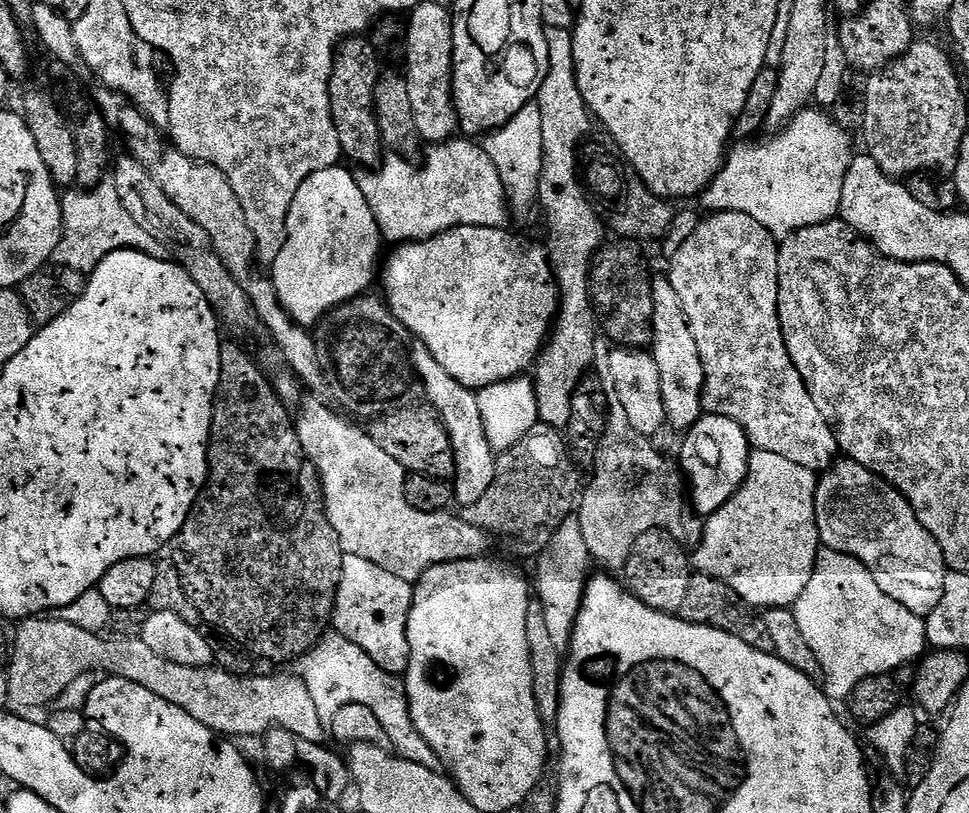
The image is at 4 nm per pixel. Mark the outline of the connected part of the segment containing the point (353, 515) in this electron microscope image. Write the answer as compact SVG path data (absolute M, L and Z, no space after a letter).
M309 399L309 404L305 406L300 412L300 417L295 417L294 427L296 430L296 437L300 443L300 451L314 467L320 471L320 484L324 487L322 499L324 502L324 512L328 515L328 525L336 531L336 537L340 540L340 546L345 553L350 556L357 556L358 558L366 558L366 562L374 562L374 566L382 566L382 570L390 570L390 574L394 574L398 578L415 582L423 576L428 568L433 568L436 564L448 564L452 560L474 560L485 555L484 552L488 548L489 537L480 528L470 526L459 515L447 516L447 511L441 510L438 512L423 512L418 510L411 502L408 501L408 496L404 492L404 481L406 473L404 467L398 462L394 462L394 458L390 458L390 454L386 454L386 450L382 450L382 446L378 446L367 431L364 432L354 424L350 424L344 417L339 416L332 408L327 408L324 402L319 399Z

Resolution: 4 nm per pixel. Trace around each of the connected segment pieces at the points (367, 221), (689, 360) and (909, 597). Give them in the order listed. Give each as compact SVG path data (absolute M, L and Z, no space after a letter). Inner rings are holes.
M344 166L318 170L318 174L310 174L310 178L306 178L306 182L302 182L302 186L298 186L298 194L294 194L294 202L290 206L288 217L286 218L286 230L288 231L288 235L282 246L282 250L278 254L278 258L270 266L270 279L272 285L276 288L276 293L282 302L282 306L289 312L297 324L301 326L313 326L312 324L317 323L316 325L319 325L333 308L338 308L341 304L347 304L350 300L363 297L365 293L367 293L364 291L371 286L372 279L374 279L375 276L377 279L378 264L376 268L376 259L380 256L380 244L382 245L380 227L374 218L374 214L370 210L370 206L366 202L366 198L362 194L359 179L357 179L355 175L352 177L351 174L344 169Z
M667 278L652 280L652 343L650 351L654 362L658 362L660 375L660 393L664 402L664 419L667 427L677 428L680 434L687 433L699 422L705 411L704 394L704 363L698 354L698 342L694 342L694 334L688 325L686 314L682 310L682 302L678 302L678 294L674 294L674 286Z
M840 458L819 477L816 486L816 525L820 529L820 543L825 549L860 560L876 577L880 589L911 612L930 613L945 599L944 579L950 576L950 572L944 563L940 543L922 526L912 508L912 501L869 468Z

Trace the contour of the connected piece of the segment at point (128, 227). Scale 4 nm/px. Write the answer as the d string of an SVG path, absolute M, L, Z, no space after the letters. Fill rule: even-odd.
M102 182L98 187L85 190L68 190L61 195L63 230L60 244L56 247L55 259L69 264L76 272L90 274L110 254L123 248L133 248L135 252L148 252L154 241L136 224L136 219L120 201L113 183Z

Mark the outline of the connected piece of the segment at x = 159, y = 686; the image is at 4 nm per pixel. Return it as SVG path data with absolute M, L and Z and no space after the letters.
M29 618L19 625L20 628L17 632L14 632L14 643L10 648L10 659L7 661L8 669L6 669L6 675L8 677L8 687L6 689L6 695L8 695L8 700L13 704L11 707L16 710L24 710L20 708L40 708L43 704L51 705L55 702L58 697L62 694L62 690L75 680L87 677L89 674L96 674L96 672L101 668L104 674L108 676L121 676L124 680L129 680L134 682L138 686L142 686L146 690L150 690L158 698L162 698L166 702L170 702L174 706L178 706L182 710L186 710L186 714L190 714L190 718L194 718L198 722L202 722L202 726L206 726L214 734L219 734L221 737L224 736L258 736L258 738L263 737L266 732L268 732L270 726L275 726L278 728L285 728L290 731L297 738L303 738L303 736L308 736L316 728L317 717L313 715L310 708L310 701L308 699L308 691L301 681L292 674L289 676L244 676L239 680L236 676L231 676L228 672L223 672L222 669L216 668L217 666L182 666L178 662L170 662L166 658L162 658L158 654L154 654L154 650L150 650L150 646L146 646L146 642L139 638L115 638L116 640L103 640L105 637L103 635L87 632L84 629L80 629L75 624L70 621L64 621L61 618Z

